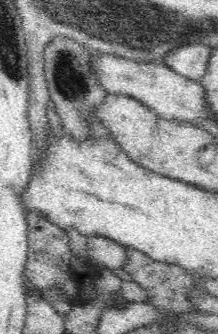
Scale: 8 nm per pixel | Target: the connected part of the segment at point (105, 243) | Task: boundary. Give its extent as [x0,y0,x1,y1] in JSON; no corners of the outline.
[87,235,127,274]

